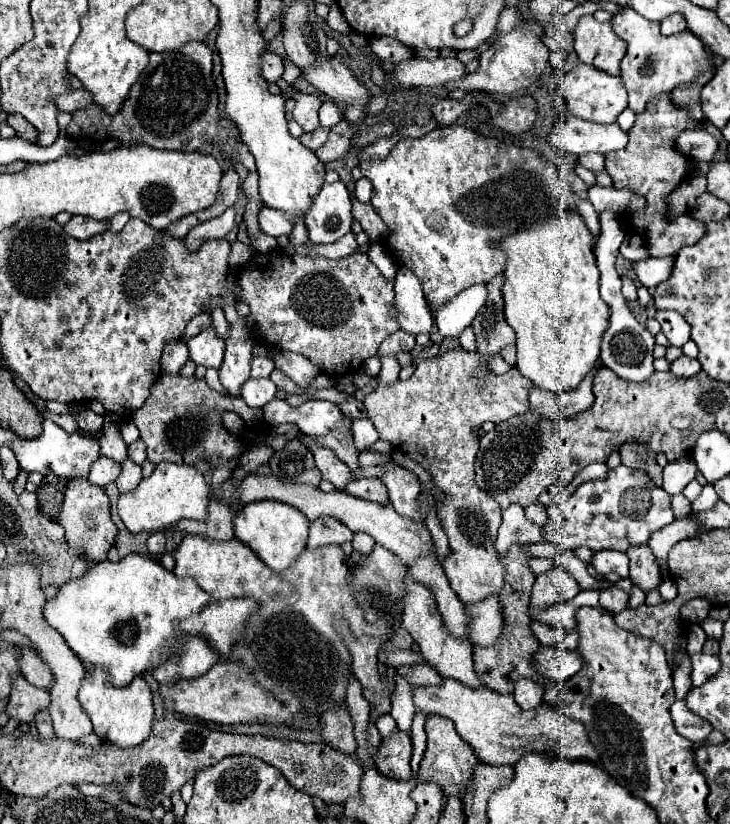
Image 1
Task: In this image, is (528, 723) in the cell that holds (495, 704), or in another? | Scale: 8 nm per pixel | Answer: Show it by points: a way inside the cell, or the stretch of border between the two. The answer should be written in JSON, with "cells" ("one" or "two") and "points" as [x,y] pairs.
{"cells":"one","points":[[509,721]]}

